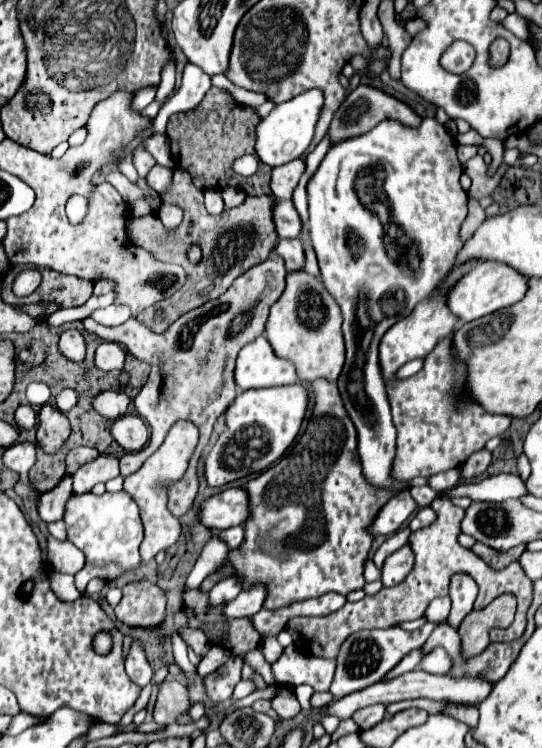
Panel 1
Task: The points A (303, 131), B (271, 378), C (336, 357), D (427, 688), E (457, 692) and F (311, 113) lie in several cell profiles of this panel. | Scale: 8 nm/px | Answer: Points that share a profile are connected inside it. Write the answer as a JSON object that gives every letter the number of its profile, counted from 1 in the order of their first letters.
{"A":1,"B":2,"C":3,"D":4,"E":4,"F":1}

